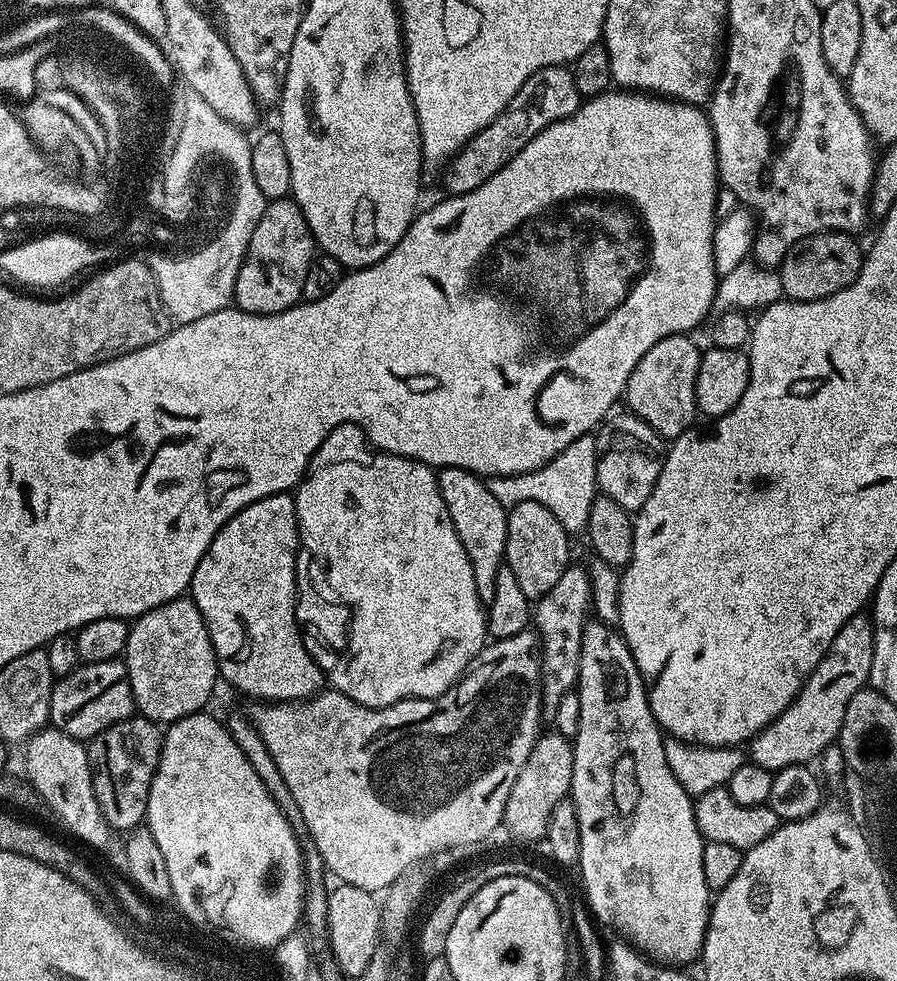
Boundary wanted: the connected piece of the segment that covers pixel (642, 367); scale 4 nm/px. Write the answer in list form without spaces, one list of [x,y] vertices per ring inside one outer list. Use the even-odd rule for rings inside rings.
[[[681,334],[654,342],[654,346],[650,346],[650,350],[642,354],[638,366],[634,366],[628,384],[624,387],[623,399],[628,400],[629,406],[632,407],[629,408],[631,415],[645,420],[668,442],[693,427],[695,420],[692,419],[697,419],[698,416],[694,386],[698,378],[702,348],[699,348],[692,338],[691,335]]]

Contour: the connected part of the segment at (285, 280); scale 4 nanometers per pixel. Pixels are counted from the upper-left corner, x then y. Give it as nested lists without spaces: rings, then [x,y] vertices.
[[[285,198],[271,201],[265,207],[262,218],[258,218],[258,226],[254,226],[250,246],[238,270],[235,307],[241,312],[269,316],[301,303],[306,274],[313,258],[312,231],[295,200]]]

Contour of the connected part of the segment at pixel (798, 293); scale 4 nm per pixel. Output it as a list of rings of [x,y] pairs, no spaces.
[[[816,232],[789,248],[784,261],[778,265],[783,295],[790,300],[821,300],[850,286],[864,265],[865,253],[856,239],[847,232]]]

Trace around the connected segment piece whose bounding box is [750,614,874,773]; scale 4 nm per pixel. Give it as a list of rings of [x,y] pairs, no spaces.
[[[854,615],[845,622],[842,630],[838,630],[838,634],[834,634],[834,642],[830,642],[822,662],[818,662],[818,666],[810,673],[808,681],[790,702],[790,706],[786,710],[782,710],[782,714],[778,714],[778,718],[774,718],[757,736],[752,737],[750,741],[751,763],[767,768],[769,772],[774,773],[786,766],[808,764],[819,752],[824,751],[831,744],[833,747],[842,730],[842,718],[846,718],[846,706],[850,706],[850,698],[854,698],[854,694],[858,694],[858,690],[862,690],[868,684],[870,666],[873,662],[874,630],[872,621],[867,615]]]

